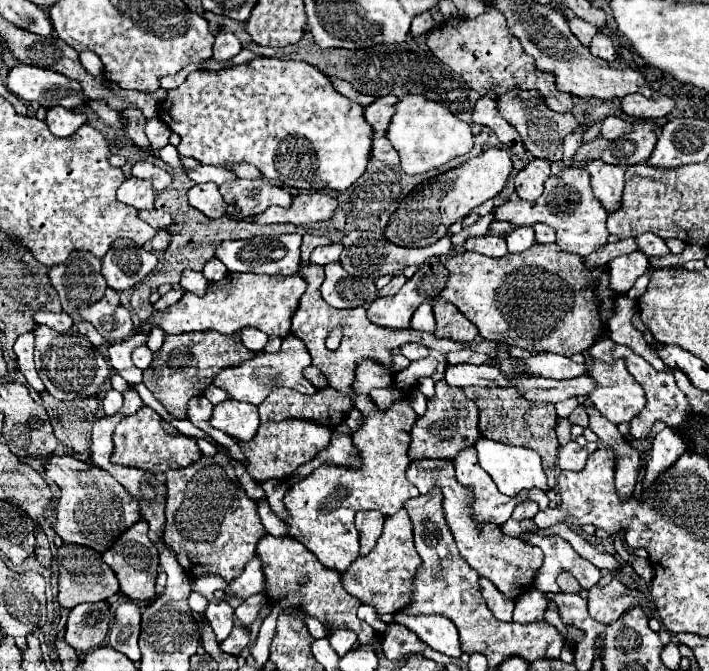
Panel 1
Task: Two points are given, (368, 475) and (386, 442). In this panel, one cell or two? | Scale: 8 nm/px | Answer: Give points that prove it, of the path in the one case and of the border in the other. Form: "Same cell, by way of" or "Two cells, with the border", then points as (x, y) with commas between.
Same cell, by way of (370, 456)

